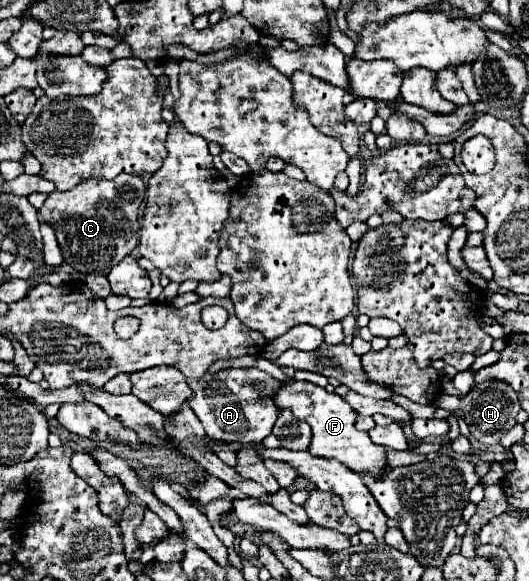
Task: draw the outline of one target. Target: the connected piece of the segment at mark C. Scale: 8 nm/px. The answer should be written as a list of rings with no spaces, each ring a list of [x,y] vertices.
[[[139,175],[127,177],[125,185],[117,185],[115,181],[107,179],[89,179],[69,191],[53,191],[49,193],[47,201],[39,209],[39,215],[45,219],[47,225],[55,229],[61,253],[65,263],[69,263],[75,271],[81,273],[99,273],[107,275],[113,265],[117,265],[123,257],[127,257],[139,241],[139,211],[145,199],[145,181]]]

